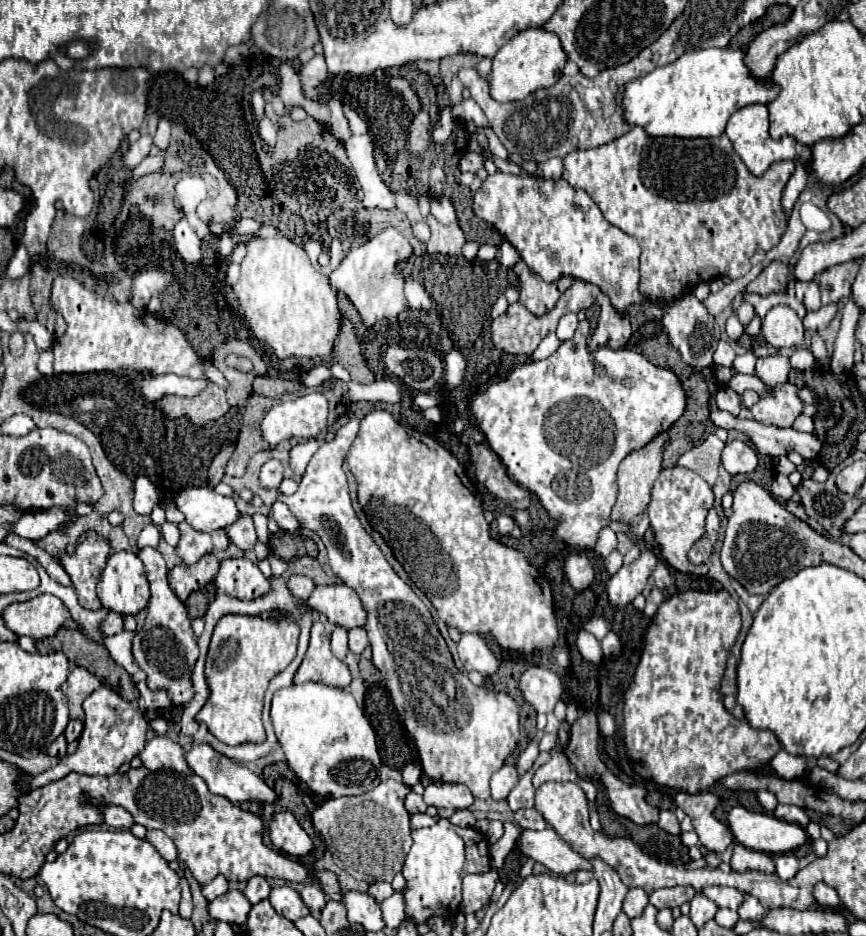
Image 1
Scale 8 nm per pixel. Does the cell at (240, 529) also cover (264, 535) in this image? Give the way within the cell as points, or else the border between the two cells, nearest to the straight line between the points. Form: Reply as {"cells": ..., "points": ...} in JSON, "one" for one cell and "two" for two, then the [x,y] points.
{"cells":"two","points":[[252,516],[252,520],[254,523],[254,531],[257,534],[258,541]]}

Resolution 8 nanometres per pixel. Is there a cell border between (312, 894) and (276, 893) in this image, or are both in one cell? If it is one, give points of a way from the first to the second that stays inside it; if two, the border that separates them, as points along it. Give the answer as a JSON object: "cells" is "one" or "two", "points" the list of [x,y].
{"cells":"two","points":[[300,891],[301,898],[303,899],[303,902],[305,902],[305,904],[309,907],[309,910],[311,910],[312,915]]}

